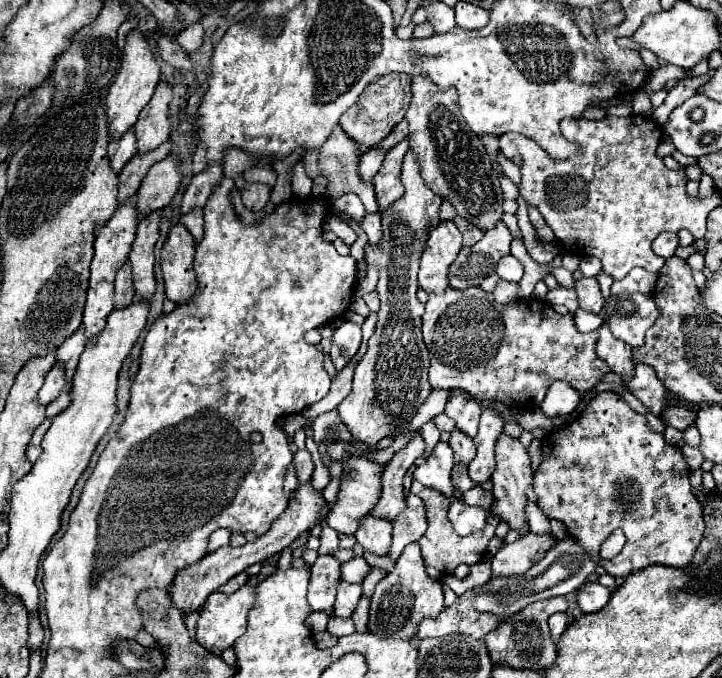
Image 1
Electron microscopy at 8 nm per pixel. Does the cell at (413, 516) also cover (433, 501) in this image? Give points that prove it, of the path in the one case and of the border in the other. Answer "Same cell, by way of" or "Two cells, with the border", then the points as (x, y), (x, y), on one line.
Two cells, with the border (410, 494), (422, 499), (427, 517), (426, 532), (418, 542)

